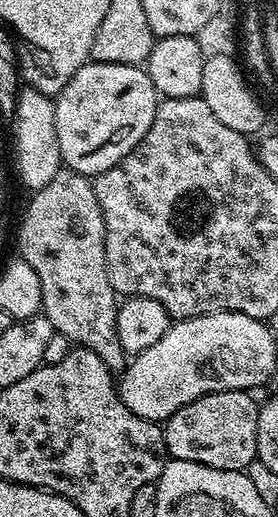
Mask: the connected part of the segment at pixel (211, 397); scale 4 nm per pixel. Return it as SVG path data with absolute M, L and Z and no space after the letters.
M223 390L202 396L174 412L163 423L164 449L169 455L179 456L210 468L242 470L257 459L258 416L260 407L246 390Z

